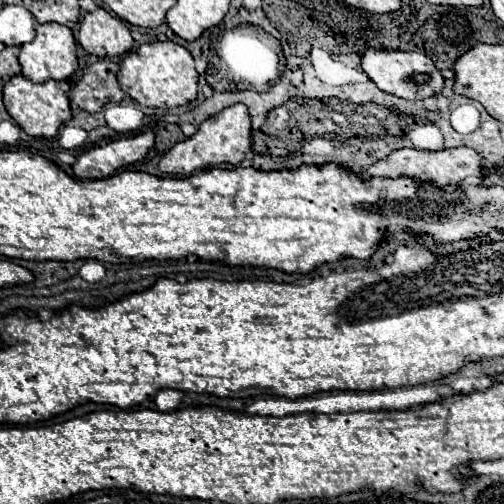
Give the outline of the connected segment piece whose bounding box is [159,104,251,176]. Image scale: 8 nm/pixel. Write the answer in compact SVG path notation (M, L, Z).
M233 104L225 110L221 110L219 114L207 118L199 130L183 140L177 142L159 162L159 170L167 176L189 176L195 170L205 170L211 164L239 164L245 154L251 150L251 120L249 120L249 112L245 104Z

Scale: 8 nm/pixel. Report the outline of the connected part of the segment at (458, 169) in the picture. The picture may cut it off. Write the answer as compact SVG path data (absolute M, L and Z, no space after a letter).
M401 148L401 150L393 150L387 158L371 164L367 168L367 178L363 180L369 180L369 178L375 178L375 176L381 176L381 178L401 178L401 176L409 176L415 180L417 188L421 188L421 184L429 182L433 188L445 188L445 186L459 186L464 188L469 185L481 184L481 178L483 178L483 172L481 172L481 158L475 150L471 148L445 148L445 150L415 150L415 148Z

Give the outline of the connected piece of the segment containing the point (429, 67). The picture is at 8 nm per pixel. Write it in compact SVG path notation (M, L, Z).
M367 50L361 56L361 66L363 70L369 74L369 78L383 90L389 92L393 96L399 98L409 98L409 100L417 100L417 98L429 98L429 96L437 96L441 94L445 80L441 76L441 72L437 70L435 62L419 52L393 52L393 50Z

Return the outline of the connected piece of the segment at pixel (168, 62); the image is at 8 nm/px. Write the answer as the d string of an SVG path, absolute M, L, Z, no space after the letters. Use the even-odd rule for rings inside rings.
M171 40L143 44L129 52L121 62L121 72L117 76L123 92L147 108L175 108L193 102L197 98L197 78L199 74L193 56Z

